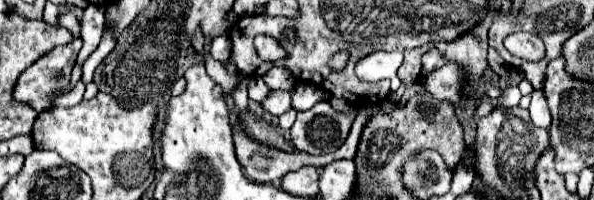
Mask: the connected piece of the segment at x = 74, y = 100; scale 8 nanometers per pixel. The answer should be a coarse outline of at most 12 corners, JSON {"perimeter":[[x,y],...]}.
{"perimeter":[[79,80],[71,92],[56,98],[53,106],[73,107],[83,99],[85,84]]}

